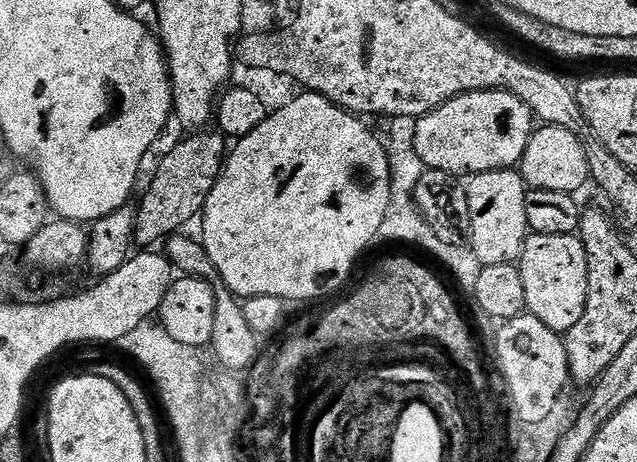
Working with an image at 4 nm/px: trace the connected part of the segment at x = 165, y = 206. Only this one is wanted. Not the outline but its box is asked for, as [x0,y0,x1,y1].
[133,130,227,246]

